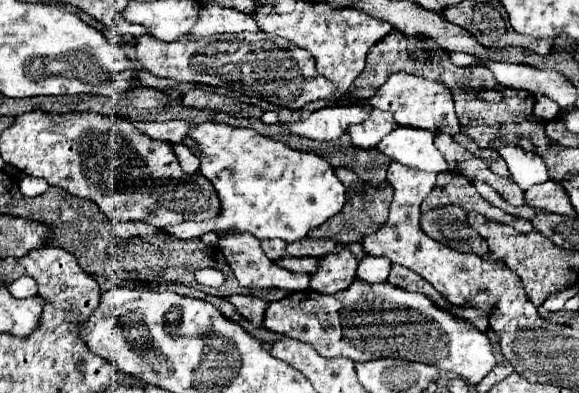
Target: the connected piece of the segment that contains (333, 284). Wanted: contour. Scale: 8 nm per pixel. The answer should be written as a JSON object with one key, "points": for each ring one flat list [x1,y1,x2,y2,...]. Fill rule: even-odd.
{"points":[[344,246,318,258,318,270,310,274,310,290,318,294,336,294,348,288,356,278,358,258]]}

